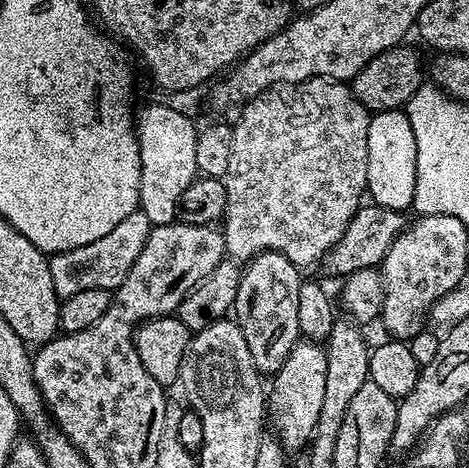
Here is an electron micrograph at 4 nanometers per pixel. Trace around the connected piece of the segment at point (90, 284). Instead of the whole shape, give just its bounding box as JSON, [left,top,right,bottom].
[50,210,153,301]

